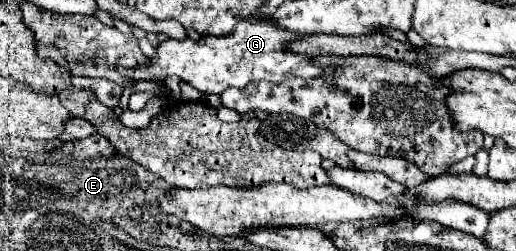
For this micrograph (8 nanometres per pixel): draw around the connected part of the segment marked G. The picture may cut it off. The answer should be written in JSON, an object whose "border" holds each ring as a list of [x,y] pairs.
{"border":[[[239,23],[231,35],[225,37],[201,37],[197,41],[193,39],[167,39],[157,45],[157,53],[149,59],[145,67],[137,69],[119,69],[123,77],[129,77],[133,81],[155,81],[165,83],[171,77],[177,77],[181,83],[191,85],[203,95],[219,95],[227,87],[245,89],[251,83],[257,81],[269,81],[269,83],[283,83],[283,79],[289,77],[303,77],[313,79],[321,73],[331,73],[333,69],[321,69],[311,63],[311,57],[305,55],[291,55],[283,51],[283,45],[291,43],[291,39],[301,39],[299,35],[287,35],[287,31],[279,31],[277,27],[271,27],[271,23]]]}

